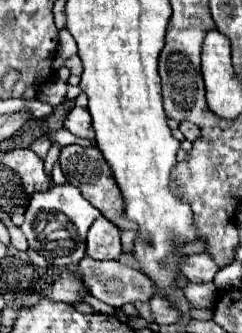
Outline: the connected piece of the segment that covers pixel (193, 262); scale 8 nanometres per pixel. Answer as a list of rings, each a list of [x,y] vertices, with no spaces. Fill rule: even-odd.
[[[202,252],[202,254],[188,256],[180,270],[190,282],[200,284],[200,282],[212,282],[220,266],[216,266],[216,260],[208,252]]]

